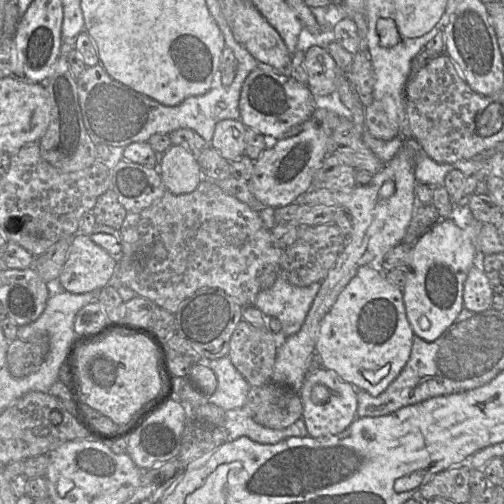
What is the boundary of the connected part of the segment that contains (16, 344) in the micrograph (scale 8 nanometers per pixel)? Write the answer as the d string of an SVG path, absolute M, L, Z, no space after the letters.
M37 332L29 340L15 339L7 351L8 368L16 378L34 373L46 360L50 350L47 332Z

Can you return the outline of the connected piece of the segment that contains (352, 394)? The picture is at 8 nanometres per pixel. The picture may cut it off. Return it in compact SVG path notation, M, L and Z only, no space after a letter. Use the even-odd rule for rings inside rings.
M321 367L315 372L309 372L298 393L303 403L302 419L308 435L311 437L323 438L337 435L343 432L357 417L356 388L340 379L333 371ZM317 384L322 384L329 390L329 395L324 402L313 400L312 389Z

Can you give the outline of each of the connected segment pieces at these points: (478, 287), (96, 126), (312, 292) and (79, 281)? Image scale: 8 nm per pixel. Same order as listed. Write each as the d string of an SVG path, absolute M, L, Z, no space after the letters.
M472 266L467 274L463 290L463 306L472 312L491 308L494 291L484 271Z
M234 37L230 49L234 52L237 61L237 74L234 81L228 86L216 83L206 93L188 97L176 106L161 104L113 79L99 63L87 67L76 80L84 125L93 143L96 146L105 144L124 148L134 142L147 142L154 134L170 134L180 128L189 128L211 144L219 121L241 118L239 101L242 85L248 75L259 67L259 61Z
M279 274L272 287L260 290L254 306L265 317L276 317L281 323L282 335L287 337L302 327L320 287L321 282L295 286Z
M79 231L72 238L58 279L63 288L71 293L99 291L112 283L117 265L118 258L93 242L89 235Z

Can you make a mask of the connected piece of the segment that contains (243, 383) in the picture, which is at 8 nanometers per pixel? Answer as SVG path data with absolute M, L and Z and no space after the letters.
M230 358L210 359L208 366L216 375L217 388L208 396L208 402L224 411L245 405L250 385L232 364Z

